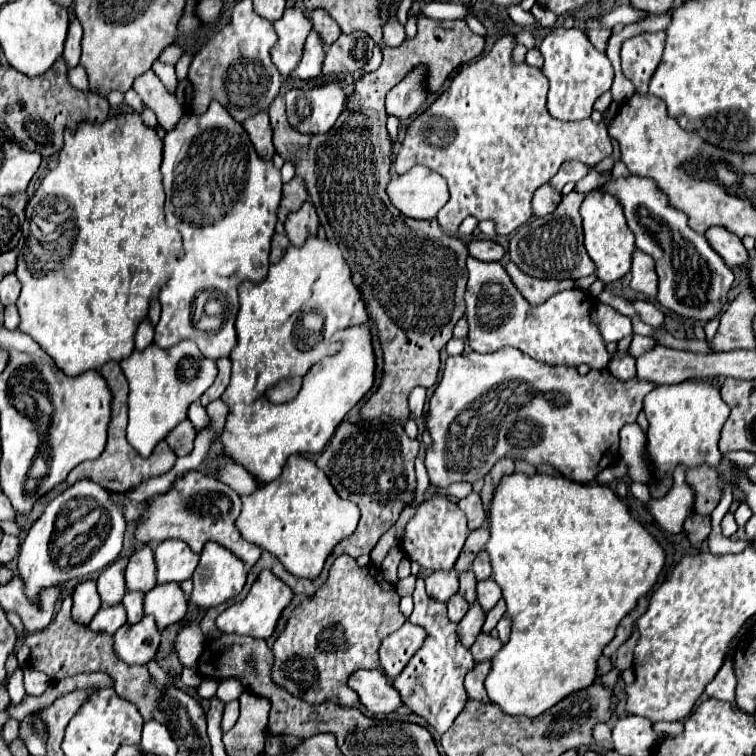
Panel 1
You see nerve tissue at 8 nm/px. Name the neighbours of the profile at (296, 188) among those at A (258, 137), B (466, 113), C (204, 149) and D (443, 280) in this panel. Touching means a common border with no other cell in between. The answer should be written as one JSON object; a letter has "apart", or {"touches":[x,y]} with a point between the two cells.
{"A":"apart","B":"apart","C":{"touches":[279,202]},"D":{"touches":[304,185]}}

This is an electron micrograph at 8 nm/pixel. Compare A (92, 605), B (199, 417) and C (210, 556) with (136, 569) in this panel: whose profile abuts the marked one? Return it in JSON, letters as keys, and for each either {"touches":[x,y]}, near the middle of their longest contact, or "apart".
{"A":"apart","B":"apart","C":"apart"}

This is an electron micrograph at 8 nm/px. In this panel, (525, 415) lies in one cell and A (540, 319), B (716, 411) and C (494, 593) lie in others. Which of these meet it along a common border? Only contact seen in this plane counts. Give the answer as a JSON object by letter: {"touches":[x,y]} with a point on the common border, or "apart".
{"A":{"touches":[524,353]},"B":{"touches":[645,395]},"C":"apart"}

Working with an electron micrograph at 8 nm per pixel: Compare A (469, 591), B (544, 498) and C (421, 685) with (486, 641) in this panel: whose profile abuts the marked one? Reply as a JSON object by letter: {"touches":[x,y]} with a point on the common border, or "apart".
{"A":"apart","B":{"touches":[497,653]},"C":{"touches":[472,655]}}

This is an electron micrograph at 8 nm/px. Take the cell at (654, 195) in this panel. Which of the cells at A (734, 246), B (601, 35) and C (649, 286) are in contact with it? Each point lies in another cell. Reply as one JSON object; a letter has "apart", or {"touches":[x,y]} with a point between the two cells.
{"A":{"touches":[716,252]},"B":"apart","C":{"touches":[654,267]}}

